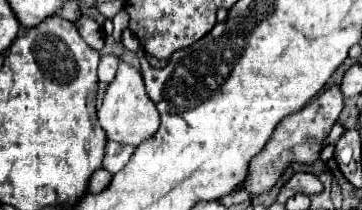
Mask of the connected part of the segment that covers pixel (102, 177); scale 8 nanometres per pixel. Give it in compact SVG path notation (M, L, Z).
M106 170L94 172L92 178L90 178L90 192L92 192L92 194L102 192L102 188L106 188L106 186L110 184L110 180L112 180L112 174L110 174L110 172L106 172Z

